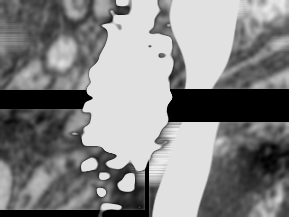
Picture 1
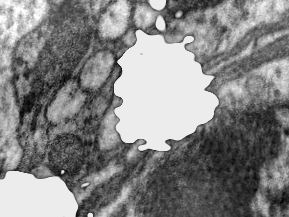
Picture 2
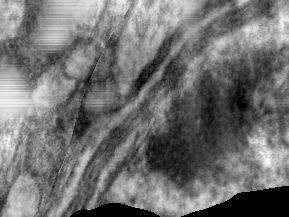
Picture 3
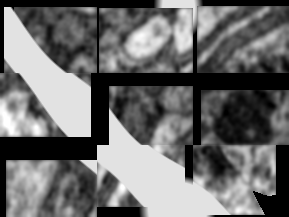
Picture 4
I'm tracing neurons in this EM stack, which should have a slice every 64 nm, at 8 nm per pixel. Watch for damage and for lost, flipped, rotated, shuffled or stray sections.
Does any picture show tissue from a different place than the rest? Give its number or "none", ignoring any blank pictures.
none

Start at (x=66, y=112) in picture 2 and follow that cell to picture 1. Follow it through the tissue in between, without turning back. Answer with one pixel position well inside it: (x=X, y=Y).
(x=30, y=83)

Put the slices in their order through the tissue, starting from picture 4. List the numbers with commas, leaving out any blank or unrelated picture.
4, 3, 1, 2

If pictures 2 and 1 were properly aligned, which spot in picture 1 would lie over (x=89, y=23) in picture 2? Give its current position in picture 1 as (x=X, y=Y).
(x=47, y=8)

